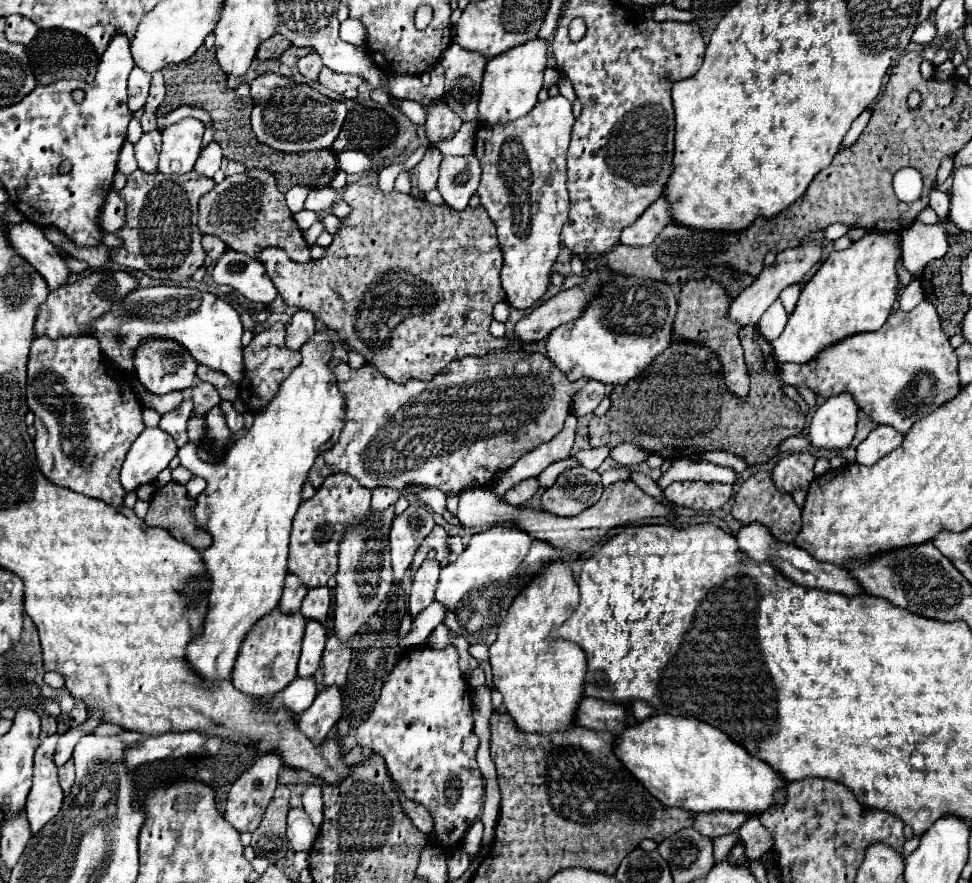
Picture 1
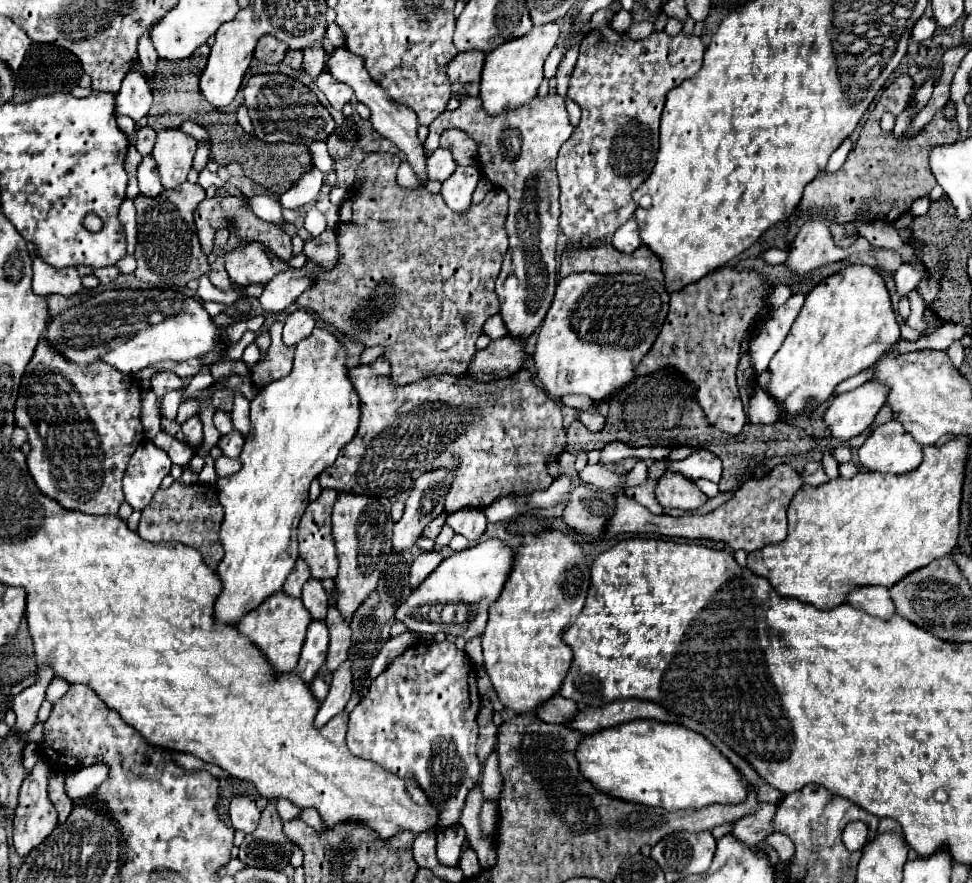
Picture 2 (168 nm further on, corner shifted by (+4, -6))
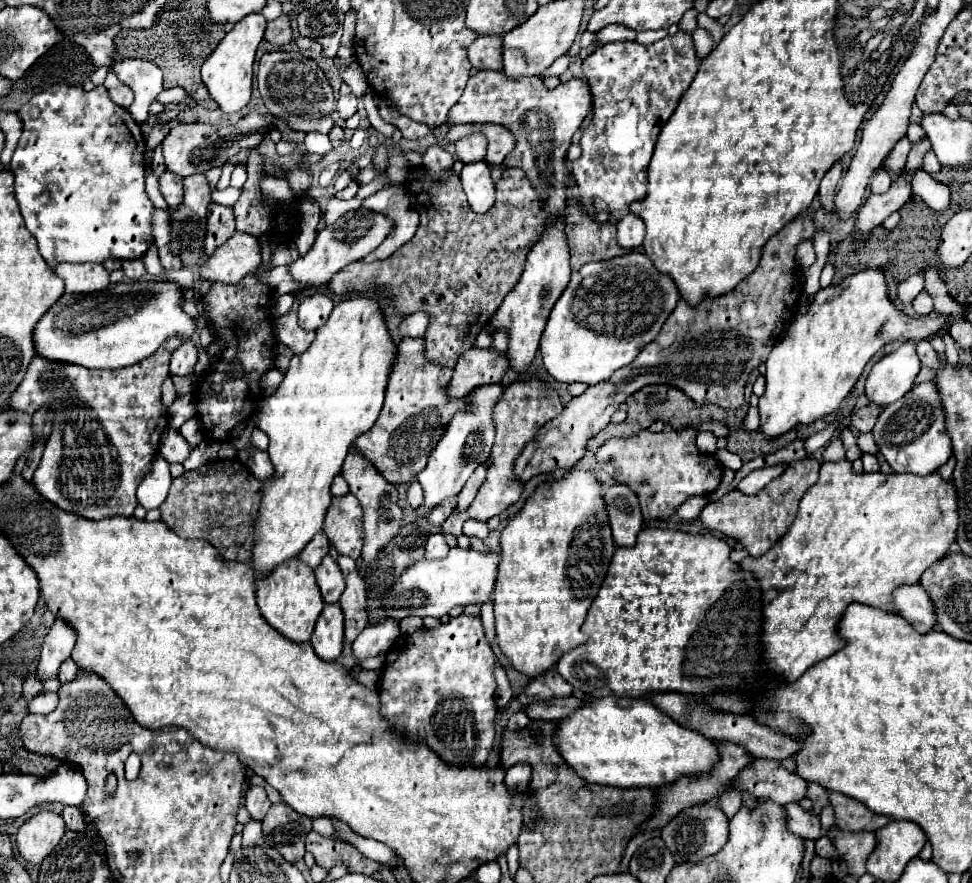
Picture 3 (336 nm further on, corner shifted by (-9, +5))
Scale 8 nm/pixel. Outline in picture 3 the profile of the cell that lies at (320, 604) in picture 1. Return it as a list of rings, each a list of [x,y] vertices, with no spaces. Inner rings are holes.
[[[325,556],[321,560],[321,564],[315,568],[315,578],[317,578],[319,590],[323,594],[323,600],[327,604],[339,602],[339,598],[345,590],[345,576],[341,574],[339,564],[331,556]]]

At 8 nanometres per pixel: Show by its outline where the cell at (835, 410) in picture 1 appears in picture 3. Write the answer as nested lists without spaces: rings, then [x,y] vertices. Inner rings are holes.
[[[905,342],[893,352],[885,354],[867,376],[865,394],[869,402],[887,406],[899,400],[911,390],[919,370],[921,362],[913,342]]]

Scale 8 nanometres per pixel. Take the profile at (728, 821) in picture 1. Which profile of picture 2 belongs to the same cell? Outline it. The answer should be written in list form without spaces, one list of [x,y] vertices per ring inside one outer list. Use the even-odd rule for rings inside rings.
[[[762,803],[754,813],[734,821],[730,835],[736,837],[738,841],[742,841],[754,853],[760,853],[762,857],[766,857],[766,853],[762,849],[758,849],[758,841],[762,841],[766,835],[772,833],[770,823],[774,819],[774,811],[776,811],[774,803]]]

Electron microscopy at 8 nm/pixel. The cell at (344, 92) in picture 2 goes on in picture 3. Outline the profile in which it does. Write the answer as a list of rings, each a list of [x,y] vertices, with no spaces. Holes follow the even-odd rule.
[[[341,84],[341,90],[339,90],[339,100],[337,100],[337,112],[343,120],[351,118],[359,108],[359,98],[351,92],[351,88],[347,84]]]

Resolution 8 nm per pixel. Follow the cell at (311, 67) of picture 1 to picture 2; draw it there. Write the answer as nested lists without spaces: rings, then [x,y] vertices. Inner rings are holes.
[[[310,47],[310,49],[304,49],[304,63],[302,63],[302,71],[316,79],[322,71],[324,71],[324,63],[326,63],[326,57],[324,57],[324,51],[320,47]]]

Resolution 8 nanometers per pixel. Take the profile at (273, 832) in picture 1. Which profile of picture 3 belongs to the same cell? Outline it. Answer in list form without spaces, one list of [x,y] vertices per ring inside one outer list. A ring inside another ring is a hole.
[[[273,804],[263,820],[263,836],[267,844],[277,848],[291,864],[303,858],[307,832],[311,832],[311,820],[297,814],[287,804]]]

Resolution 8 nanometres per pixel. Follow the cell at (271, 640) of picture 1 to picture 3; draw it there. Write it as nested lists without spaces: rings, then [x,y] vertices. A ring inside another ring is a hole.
[[[285,560],[271,570],[271,576],[265,576],[257,582],[257,606],[261,616],[285,638],[293,642],[307,642],[315,628],[315,622],[325,606],[319,586],[313,576],[313,568],[305,562]]]

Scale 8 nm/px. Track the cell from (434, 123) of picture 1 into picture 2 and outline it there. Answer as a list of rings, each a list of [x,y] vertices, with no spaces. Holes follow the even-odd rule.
[[[446,129],[440,137],[440,147],[450,149],[452,157],[458,165],[476,163],[476,143],[460,129]]]

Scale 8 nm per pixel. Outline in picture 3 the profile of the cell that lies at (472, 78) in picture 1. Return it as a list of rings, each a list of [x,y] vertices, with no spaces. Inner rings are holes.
[[[477,36],[473,44],[467,46],[469,60],[477,70],[501,70],[503,68],[503,40],[501,36]]]

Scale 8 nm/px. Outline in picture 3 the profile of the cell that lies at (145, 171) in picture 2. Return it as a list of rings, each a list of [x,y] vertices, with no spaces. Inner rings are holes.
[[[165,172],[159,178],[159,186],[161,186],[161,194],[165,198],[165,202],[169,204],[169,208],[179,208],[179,204],[183,202],[183,178],[175,176],[173,172]]]

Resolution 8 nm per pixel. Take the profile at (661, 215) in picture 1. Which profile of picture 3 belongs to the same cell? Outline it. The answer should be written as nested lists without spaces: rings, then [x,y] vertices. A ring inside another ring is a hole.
[[[629,212],[617,222],[617,244],[623,250],[639,248],[643,244],[643,238],[645,238],[645,224],[643,220],[639,220],[639,216]]]

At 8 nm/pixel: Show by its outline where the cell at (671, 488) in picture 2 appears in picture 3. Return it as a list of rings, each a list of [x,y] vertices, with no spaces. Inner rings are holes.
[[[689,426],[683,430],[663,430],[659,434],[641,430],[629,438],[611,438],[599,448],[597,466],[613,476],[615,482],[629,486],[643,510],[645,524],[665,520],[673,516],[679,506],[691,496],[707,496],[717,490],[723,478],[723,466],[713,454],[703,454],[695,446],[697,428]]]

